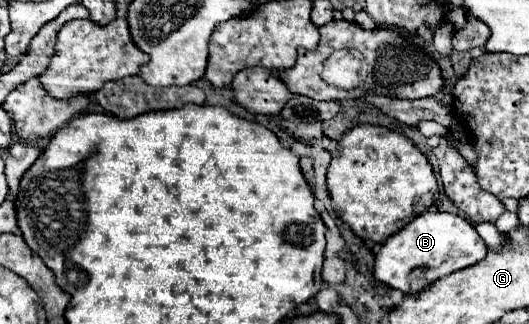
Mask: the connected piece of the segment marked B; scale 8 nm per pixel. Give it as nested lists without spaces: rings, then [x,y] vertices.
[[[427,210],[381,246],[381,250],[375,254],[373,276],[377,282],[389,288],[401,290],[403,294],[415,294],[441,276],[477,264],[485,258],[485,254],[487,244],[465,218],[439,210]]]

